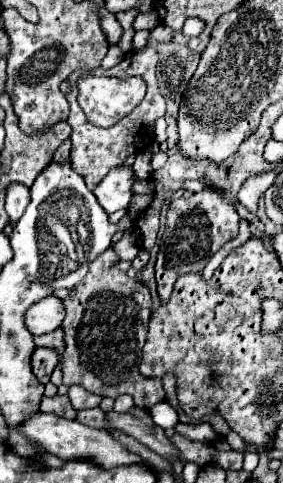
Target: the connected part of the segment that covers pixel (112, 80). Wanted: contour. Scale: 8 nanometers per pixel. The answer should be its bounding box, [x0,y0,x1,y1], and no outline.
[78,75,146,128]

